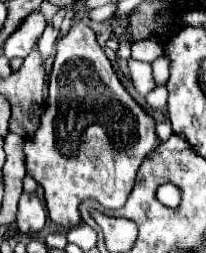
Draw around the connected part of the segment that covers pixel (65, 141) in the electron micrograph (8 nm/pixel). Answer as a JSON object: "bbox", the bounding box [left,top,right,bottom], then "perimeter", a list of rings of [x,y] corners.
{"bbox":[24,25,160,229],"perimeter":[[[72,25],[70,33],[56,43],[56,51],[42,125],[36,135],[26,141],[24,153],[28,173],[44,189],[44,201],[52,223],[72,229],[82,225],[80,203],[86,199],[94,199],[106,205],[106,209],[124,207],[140,163],[160,145],[160,139],[156,135],[156,121],[126,93],[88,25]]]}

